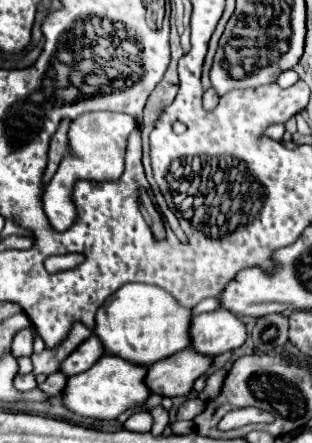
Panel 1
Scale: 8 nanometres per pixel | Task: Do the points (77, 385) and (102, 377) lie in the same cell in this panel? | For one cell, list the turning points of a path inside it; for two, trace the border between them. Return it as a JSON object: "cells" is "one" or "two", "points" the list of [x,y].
{"cells":"one","points":[[89,387]]}

